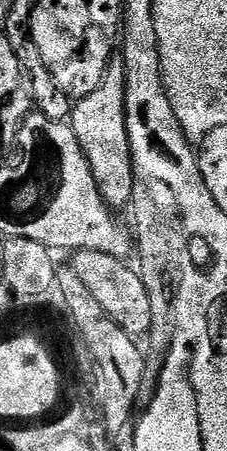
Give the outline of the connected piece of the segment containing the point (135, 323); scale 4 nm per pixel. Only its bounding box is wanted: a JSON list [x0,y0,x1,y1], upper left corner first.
[71,250,151,339]

